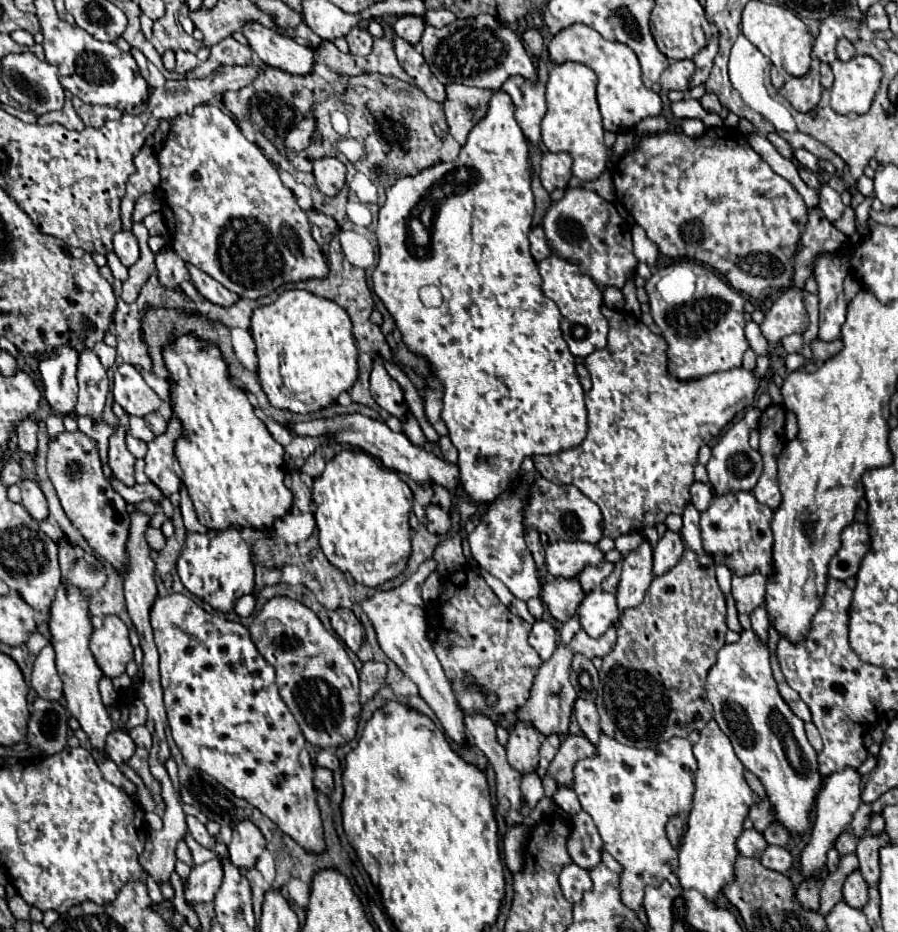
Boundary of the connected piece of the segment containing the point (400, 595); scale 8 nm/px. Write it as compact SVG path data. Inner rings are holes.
M429 559L425 561L417 573L413 573L405 583L401 583L395 589L389 591L377 591L373 597L363 599L361 609L365 611L365 615L369 617L375 633L377 633L377 641L383 649L383 653L417 685L419 695L427 701L427 705L433 709L433 713L437 715L437 719L441 721L445 733L461 743L465 739L465 731L463 731L463 713L459 711L457 699L453 697L453 691L449 687L449 681L441 669L441 663L435 655L433 643L429 641L429 627L427 627L427 617L425 617L425 603L421 597L421 585L427 579L429 573L435 571L435 561Z

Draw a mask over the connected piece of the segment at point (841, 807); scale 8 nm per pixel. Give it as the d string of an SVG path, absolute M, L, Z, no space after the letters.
M843 769L837 771L833 775L829 775L825 779L825 785L821 787L819 795L817 795L817 807L819 807L819 821L815 821L813 833L811 833L811 841L809 845L803 849L801 853L801 873L803 877L813 877L817 875L825 861L827 861L827 851L829 847L835 845L835 839L847 829L847 825L853 819L853 813L859 809L861 805L861 773L855 769Z

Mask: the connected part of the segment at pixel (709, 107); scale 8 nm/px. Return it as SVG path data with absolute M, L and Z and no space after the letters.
M705 93L701 97L701 105L703 105L705 111L711 111L711 113L719 113L721 111L721 103L719 103L717 95L713 95L713 93Z

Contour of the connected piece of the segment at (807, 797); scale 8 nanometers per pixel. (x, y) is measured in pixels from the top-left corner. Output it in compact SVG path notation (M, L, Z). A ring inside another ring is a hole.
M743 631L737 643L723 645L715 667L709 671L705 689L715 711L713 719L731 739L741 763L763 783L775 819L793 835L801 835L809 827L811 805L821 785L817 753L805 737L803 721L789 709L777 691L769 663L769 649L761 637L753 631Z

